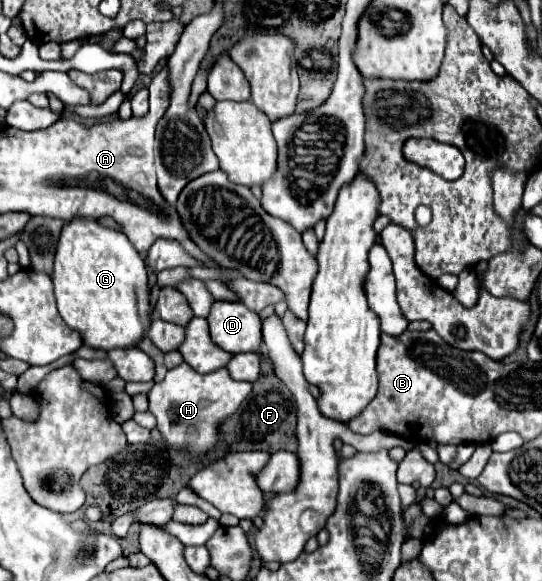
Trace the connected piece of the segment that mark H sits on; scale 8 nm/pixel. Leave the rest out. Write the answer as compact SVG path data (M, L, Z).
M187 363L169 369L161 383L155 383L149 391L149 411L157 419L157 429L167 443L183 447L193 455L207 453L217 445L217 425L233 415L241 401L251 393L251 383L231 379L227 369L217 369L211 373L197 373Z

